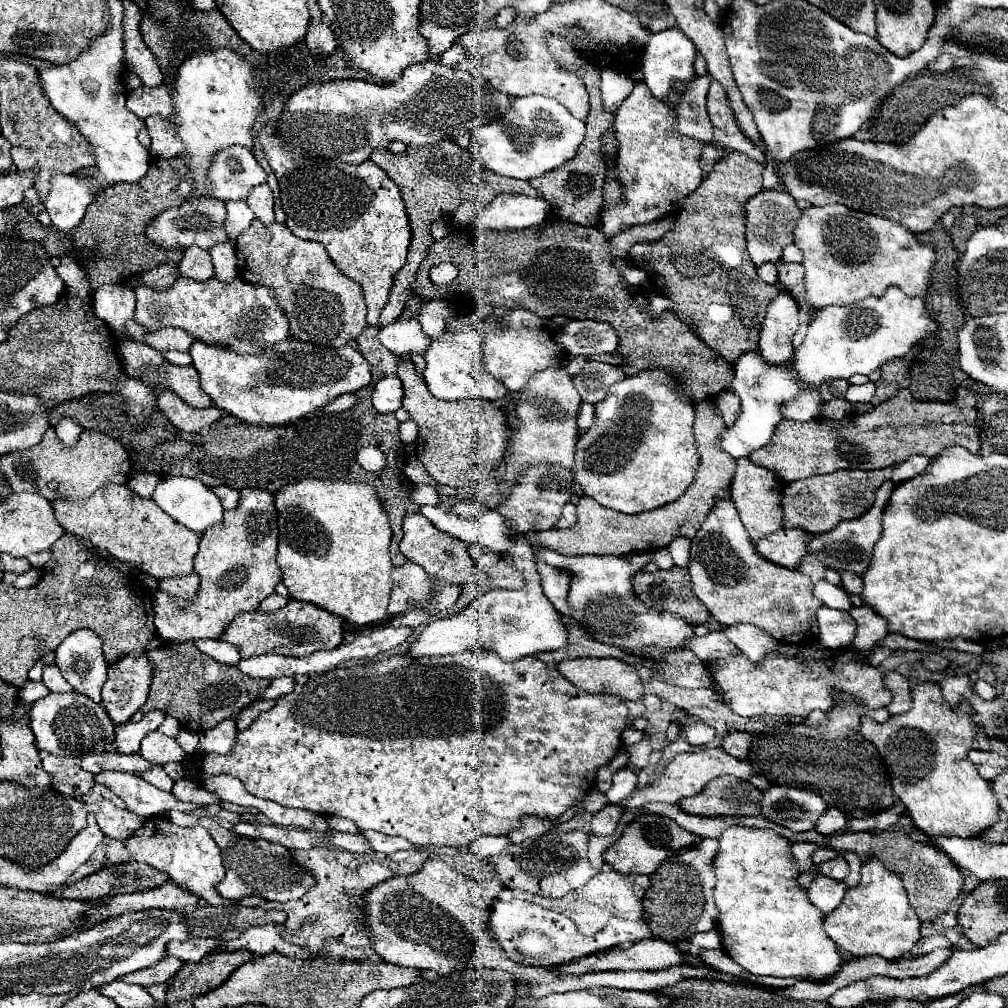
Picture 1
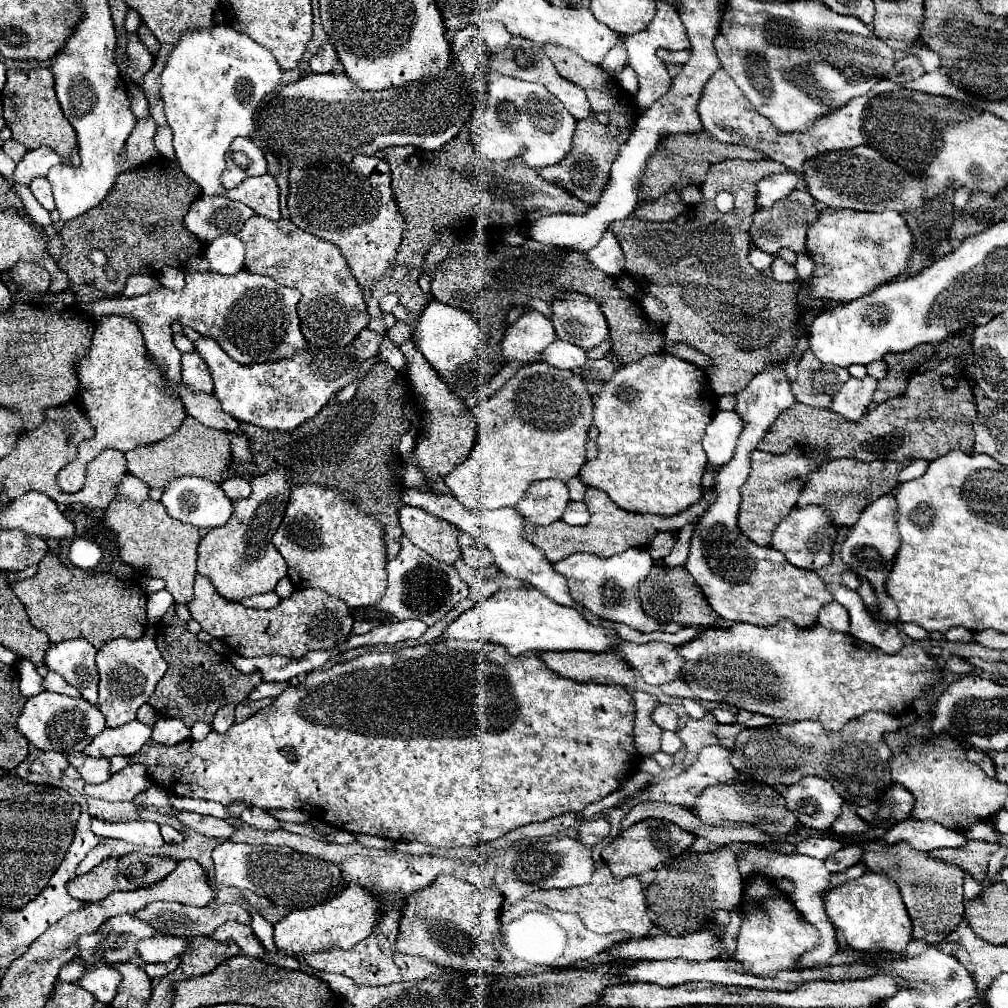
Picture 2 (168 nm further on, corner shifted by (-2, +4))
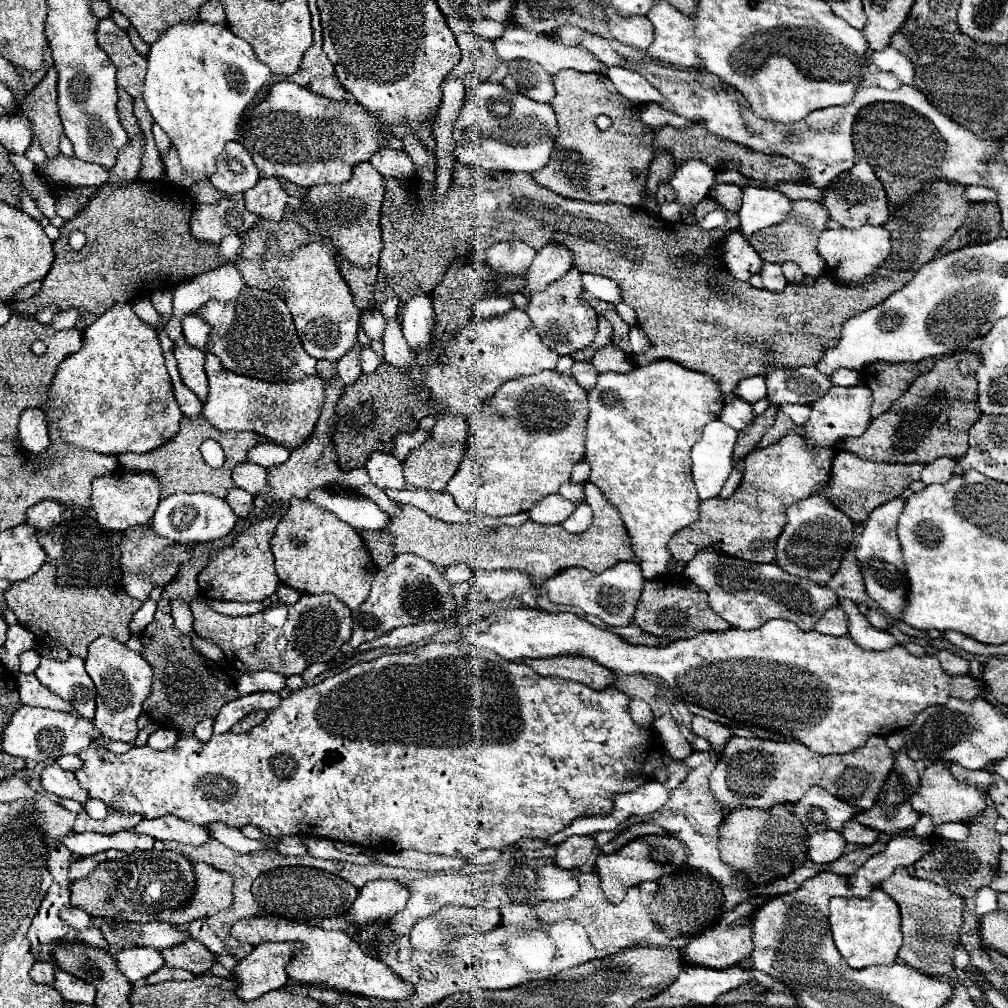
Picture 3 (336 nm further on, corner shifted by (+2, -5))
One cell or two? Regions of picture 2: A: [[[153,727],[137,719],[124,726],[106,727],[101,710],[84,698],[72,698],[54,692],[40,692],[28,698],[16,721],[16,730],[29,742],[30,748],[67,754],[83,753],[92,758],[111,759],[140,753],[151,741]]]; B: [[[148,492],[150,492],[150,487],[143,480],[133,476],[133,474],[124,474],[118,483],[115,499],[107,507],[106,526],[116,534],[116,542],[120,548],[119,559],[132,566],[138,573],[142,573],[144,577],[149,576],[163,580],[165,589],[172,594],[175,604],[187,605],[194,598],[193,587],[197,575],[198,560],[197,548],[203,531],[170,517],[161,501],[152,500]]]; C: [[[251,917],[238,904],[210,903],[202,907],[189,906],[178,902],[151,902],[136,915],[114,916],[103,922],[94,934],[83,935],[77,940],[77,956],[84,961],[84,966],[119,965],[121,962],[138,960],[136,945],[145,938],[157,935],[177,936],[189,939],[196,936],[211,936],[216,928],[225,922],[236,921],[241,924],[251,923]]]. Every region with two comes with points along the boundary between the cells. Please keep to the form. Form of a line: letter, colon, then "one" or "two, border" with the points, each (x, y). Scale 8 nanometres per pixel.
A: two, border (107, 727), (89, 742), (83, 752)
B: two, border (148, 496), (142, 502), (132, 501), (121, 496), (116, 497)
C: two, border (134, 916), (145, 921), (157, 934)

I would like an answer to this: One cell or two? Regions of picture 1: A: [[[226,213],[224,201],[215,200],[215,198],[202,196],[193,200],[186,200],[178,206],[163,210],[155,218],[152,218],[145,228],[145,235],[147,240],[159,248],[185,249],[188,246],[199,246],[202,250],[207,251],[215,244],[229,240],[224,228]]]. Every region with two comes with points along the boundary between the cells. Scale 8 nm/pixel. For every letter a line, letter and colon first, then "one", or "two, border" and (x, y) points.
A: one

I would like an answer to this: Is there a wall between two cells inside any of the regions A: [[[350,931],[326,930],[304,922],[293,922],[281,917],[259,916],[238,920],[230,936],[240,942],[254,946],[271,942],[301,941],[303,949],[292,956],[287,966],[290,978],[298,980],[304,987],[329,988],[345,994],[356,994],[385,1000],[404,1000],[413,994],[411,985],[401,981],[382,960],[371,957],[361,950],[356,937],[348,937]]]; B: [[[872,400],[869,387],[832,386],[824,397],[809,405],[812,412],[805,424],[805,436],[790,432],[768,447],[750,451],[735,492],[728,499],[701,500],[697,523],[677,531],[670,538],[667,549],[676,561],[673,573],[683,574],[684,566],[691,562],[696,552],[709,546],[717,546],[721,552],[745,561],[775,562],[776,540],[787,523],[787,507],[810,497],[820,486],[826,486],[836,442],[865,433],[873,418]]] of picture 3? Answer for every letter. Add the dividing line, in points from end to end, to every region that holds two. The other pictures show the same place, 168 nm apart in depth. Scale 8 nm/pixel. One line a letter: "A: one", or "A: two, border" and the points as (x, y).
A: one
B: two, border (803, 436), (802, 438), (808, 444), (829, 445), (834, 448)

